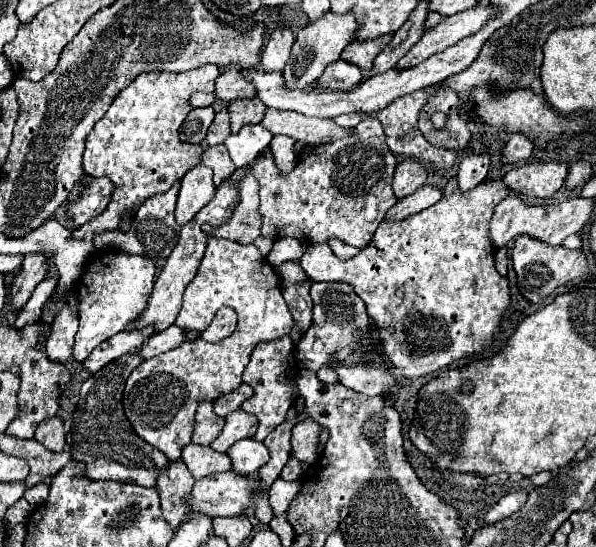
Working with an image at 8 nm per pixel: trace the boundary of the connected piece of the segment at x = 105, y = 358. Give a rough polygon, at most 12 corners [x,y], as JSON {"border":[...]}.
{"border":[[153,328],[121,332],[97,346],[83,362],[89,374],[135,352]]}

